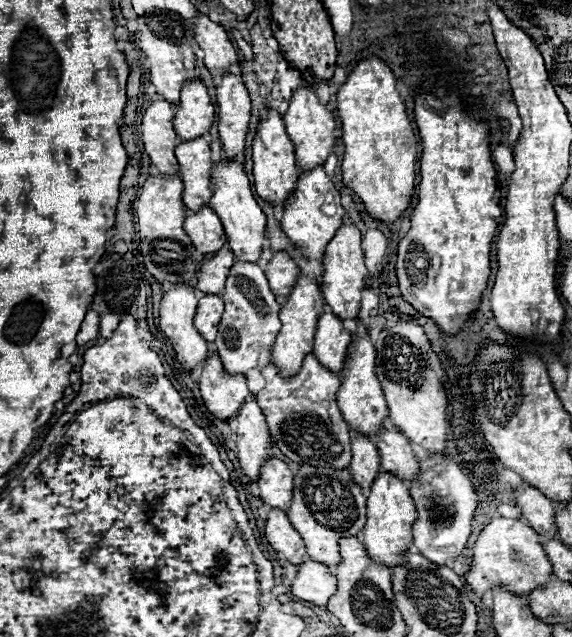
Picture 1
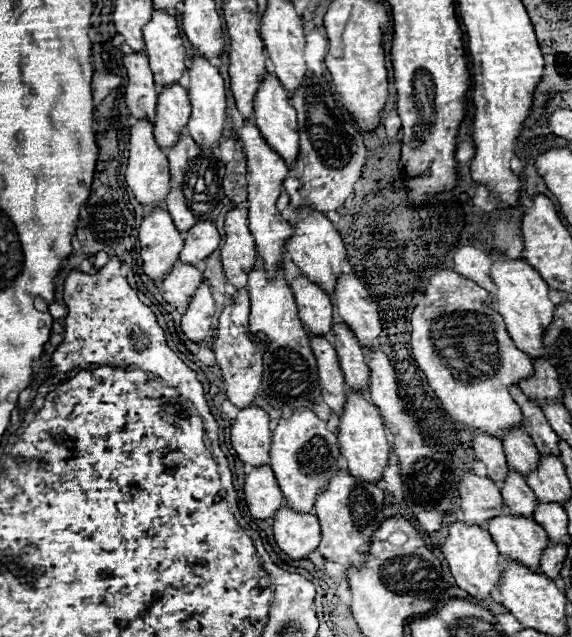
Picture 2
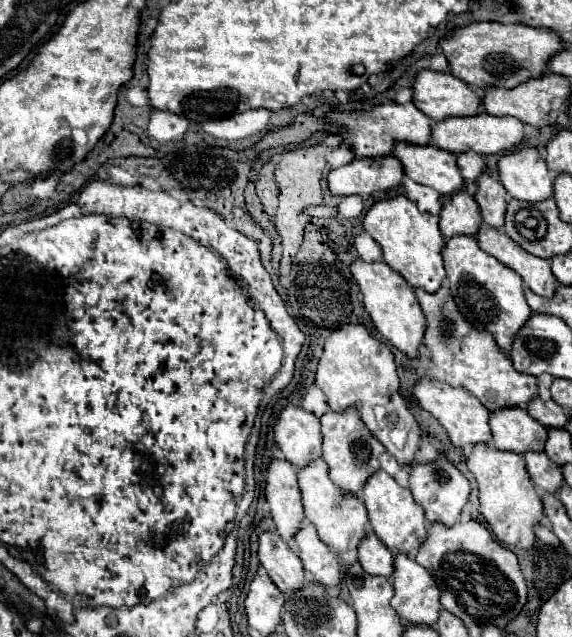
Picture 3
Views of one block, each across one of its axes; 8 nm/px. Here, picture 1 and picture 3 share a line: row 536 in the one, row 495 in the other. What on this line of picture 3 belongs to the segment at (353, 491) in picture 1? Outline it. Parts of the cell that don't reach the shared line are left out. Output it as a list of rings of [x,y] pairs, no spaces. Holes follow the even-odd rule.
[[[314,460],[310,468],[298,470],[298,484],[302,490],[302,500],[304,500],[304,512],[306,518],[316,526],[320,540],[330,546],[336,554],[356,550],[360,540],[366,536],[370,528],[370,520],[366,516],[366,508],[358,498],[352,496],[342,496],[334,482],[328,476],[328,466],[324,460]]]

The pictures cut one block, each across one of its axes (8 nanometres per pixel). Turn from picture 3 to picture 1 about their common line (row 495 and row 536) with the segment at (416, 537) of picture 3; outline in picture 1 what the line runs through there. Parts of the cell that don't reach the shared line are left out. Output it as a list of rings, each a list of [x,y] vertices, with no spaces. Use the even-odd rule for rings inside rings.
[[[390,472],[378,474],[366,500],[366,526],[362,530],[364,548],[370,552],[370,556],[374,556],[374,560],[382,560],[382,564],[390,568],[402,564],[402,552],[408,550],[412,542],[412,524],[416,516],[418,514],[408,490],[408,482]]]

